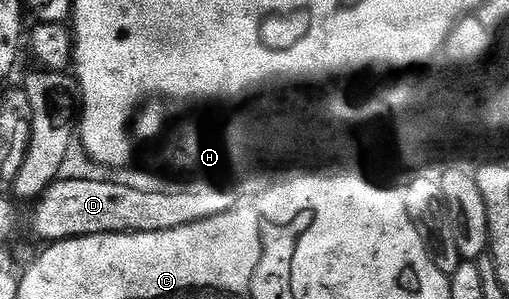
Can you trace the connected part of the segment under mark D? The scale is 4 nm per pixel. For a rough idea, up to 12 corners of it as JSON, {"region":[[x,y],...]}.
{"region":[[57,179],[32,206],[44,243],[153,233],[230,211],[233,192],[135,193]]}

